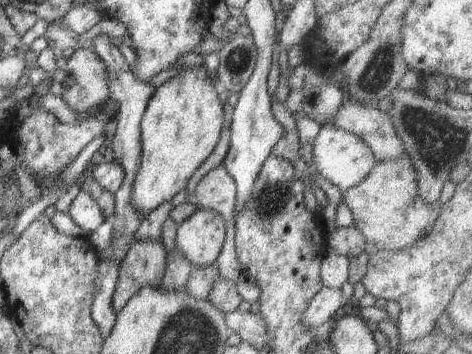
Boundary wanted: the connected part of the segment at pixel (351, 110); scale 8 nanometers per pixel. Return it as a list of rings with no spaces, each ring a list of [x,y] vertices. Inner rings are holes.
[[[346,100],[342,103],[339,113],[334,117],[332,123],[335,127],[361,138],[373,152],[376,162],[400,160],[406,155],[404,143],[398,138],[388,113],[381,111],[376,106],[362,106],[354,101]]]

